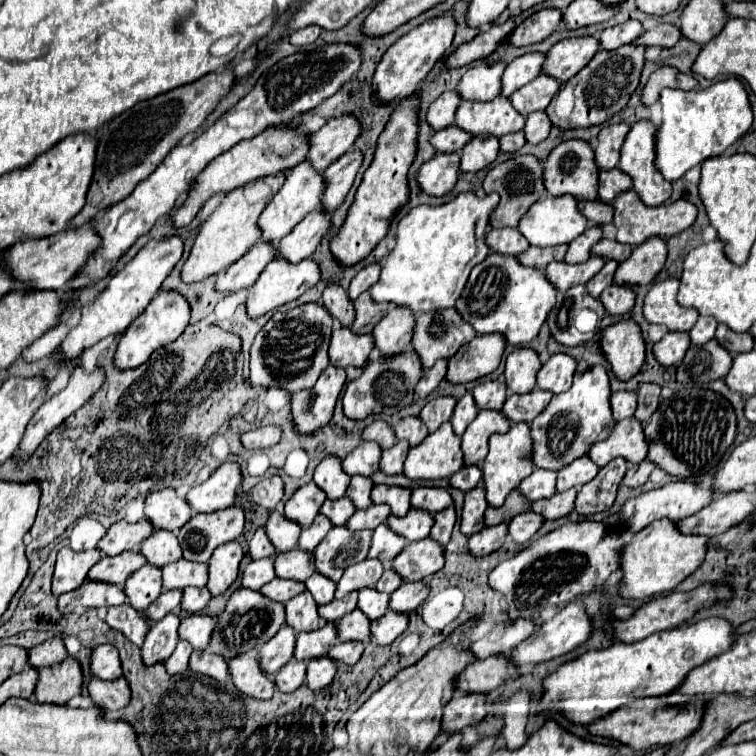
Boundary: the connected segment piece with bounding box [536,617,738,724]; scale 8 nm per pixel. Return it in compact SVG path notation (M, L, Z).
M710 617L686 627L650 635L630 645L614 641L608 649L586 651L543 680L543 696L536 713L555 710L576 724L590 724L616 711L620 705L632 703L634 697L658 697L670 693L684 683L684 675L688 675L692 667L728 651L734 639L738 639L738 635L730 621Z

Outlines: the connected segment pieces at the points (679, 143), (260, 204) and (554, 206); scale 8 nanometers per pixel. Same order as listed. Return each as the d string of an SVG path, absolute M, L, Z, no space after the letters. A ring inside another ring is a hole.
M736 77L716 81L708 89L698 91L664 89L660 103L664 115L656 133L656 167L668 181L680 179L690 167L712 155L722 155L752 125L748 93Z
M278 171L276 175L270 177L266 175L264 179L256 179L256 183L248 183L244 187L238 187L236 191L230 191L224 197L224 201L218 205L218 209L206 219L200 233L196 235L190 257L182 269L182 279L186 283L202 281L204 277L224 271L234 261L238 261L260 239L260 227L256 227L256 219L260 219L264 207L268 207L272 195L280 191L284 181L286 181L286 173Z
M570 195L536 201L522 217L518 229L536 247L554 247L574 241L588 227L588 219L580 213L578 201Z

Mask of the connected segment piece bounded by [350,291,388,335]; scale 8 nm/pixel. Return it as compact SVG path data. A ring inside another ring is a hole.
M366 291L354 301L354 309L356 309L356 321L350 325L350 329L356 331L358 335L362 335L362 333L374 331L378 321L388 311L388 303L372 303L372 299Z

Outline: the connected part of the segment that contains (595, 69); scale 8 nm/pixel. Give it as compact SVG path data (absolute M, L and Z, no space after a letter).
M626 43L624 47L616 51L604 51L598 49L598 53L592 57L592 61L570 81L566 81L556 97L546 107L546 113L552 121L552 125L560 129L576 129L576 127L592 127L606 123L614 113L622 111L636 91L640 83L640 75L644 69L644 53L624 53L624 51L646 51L646 47L636 47L632 43Z

